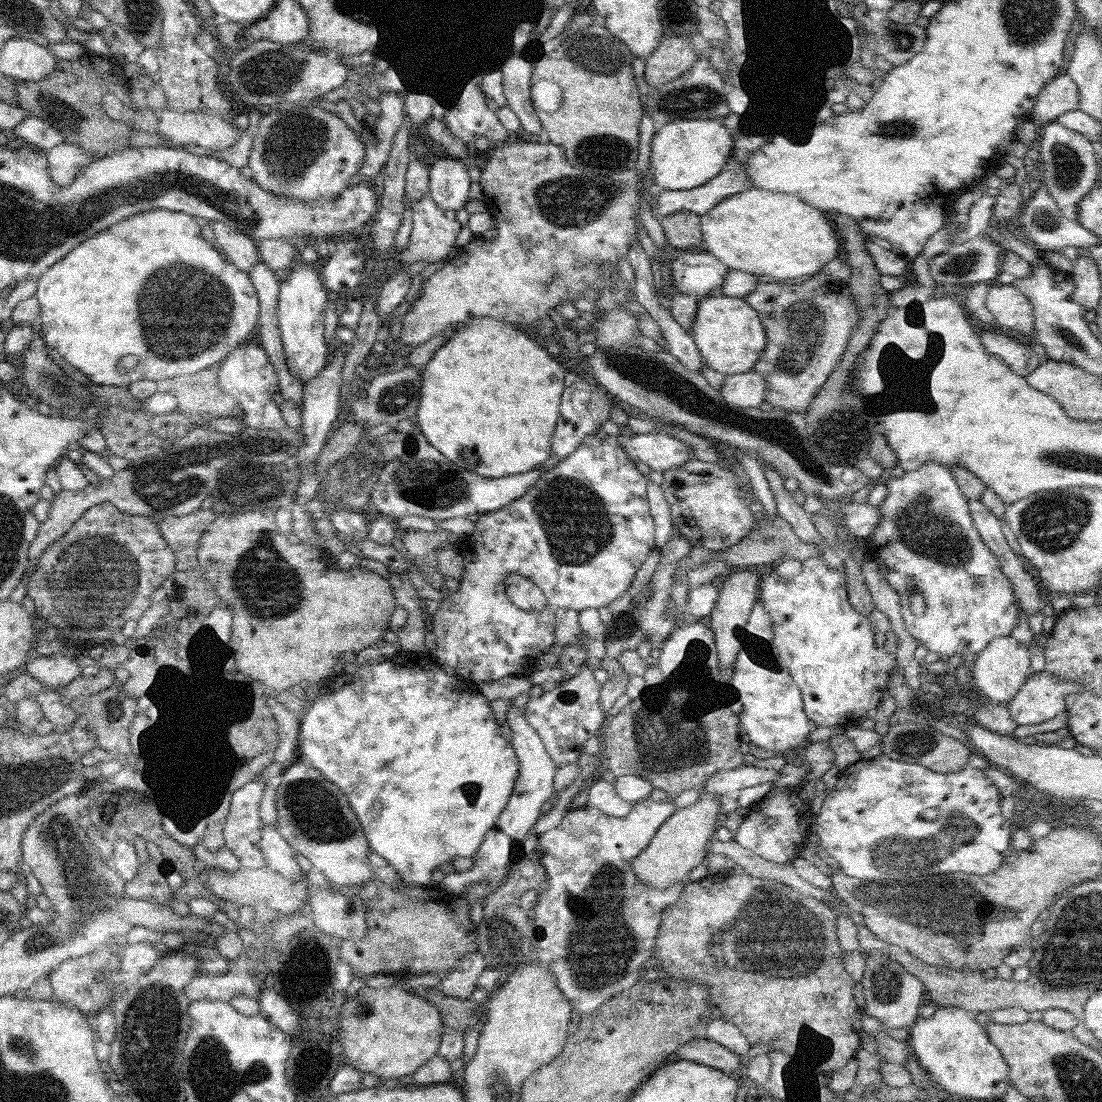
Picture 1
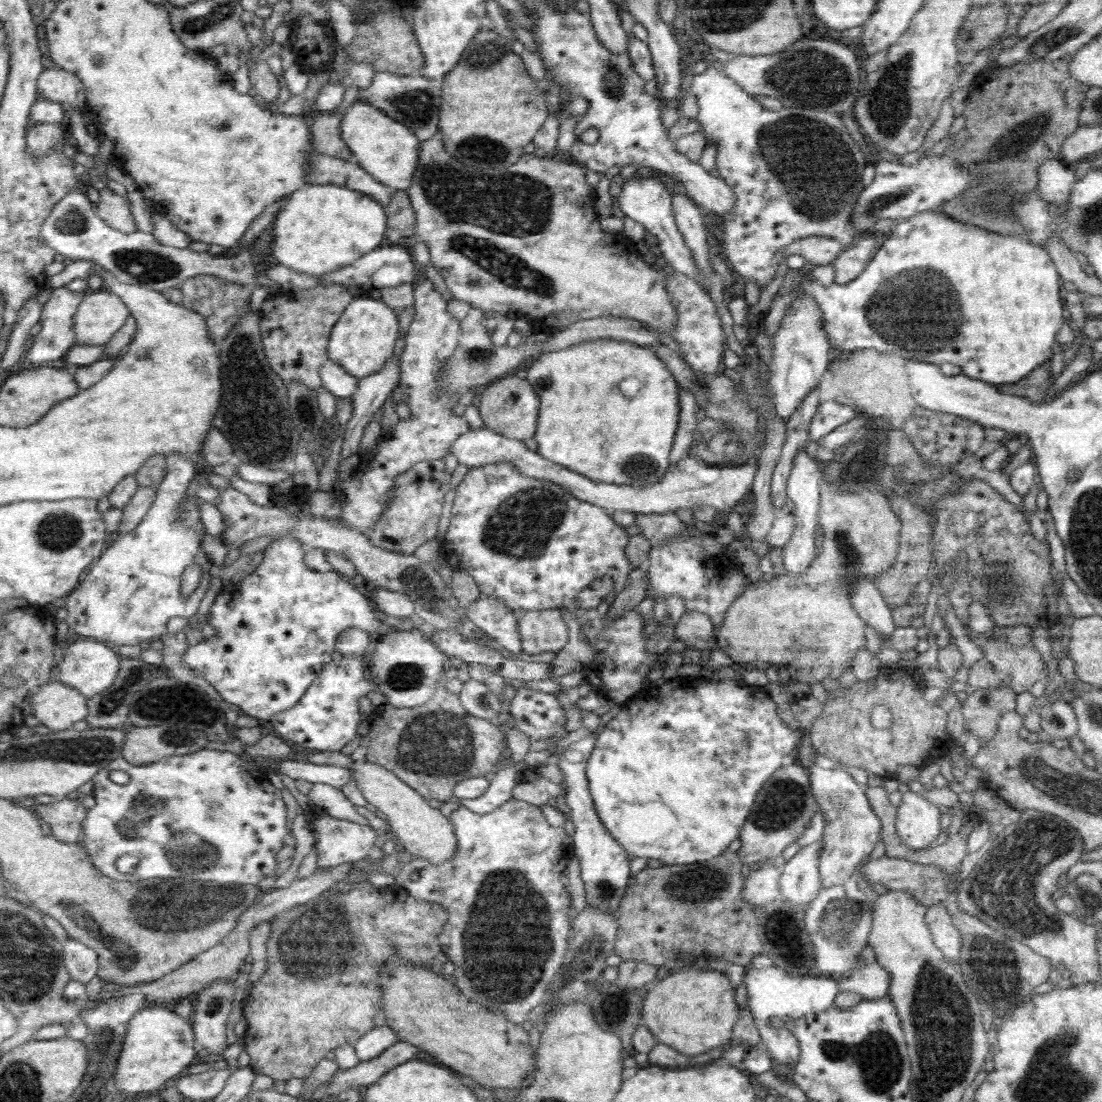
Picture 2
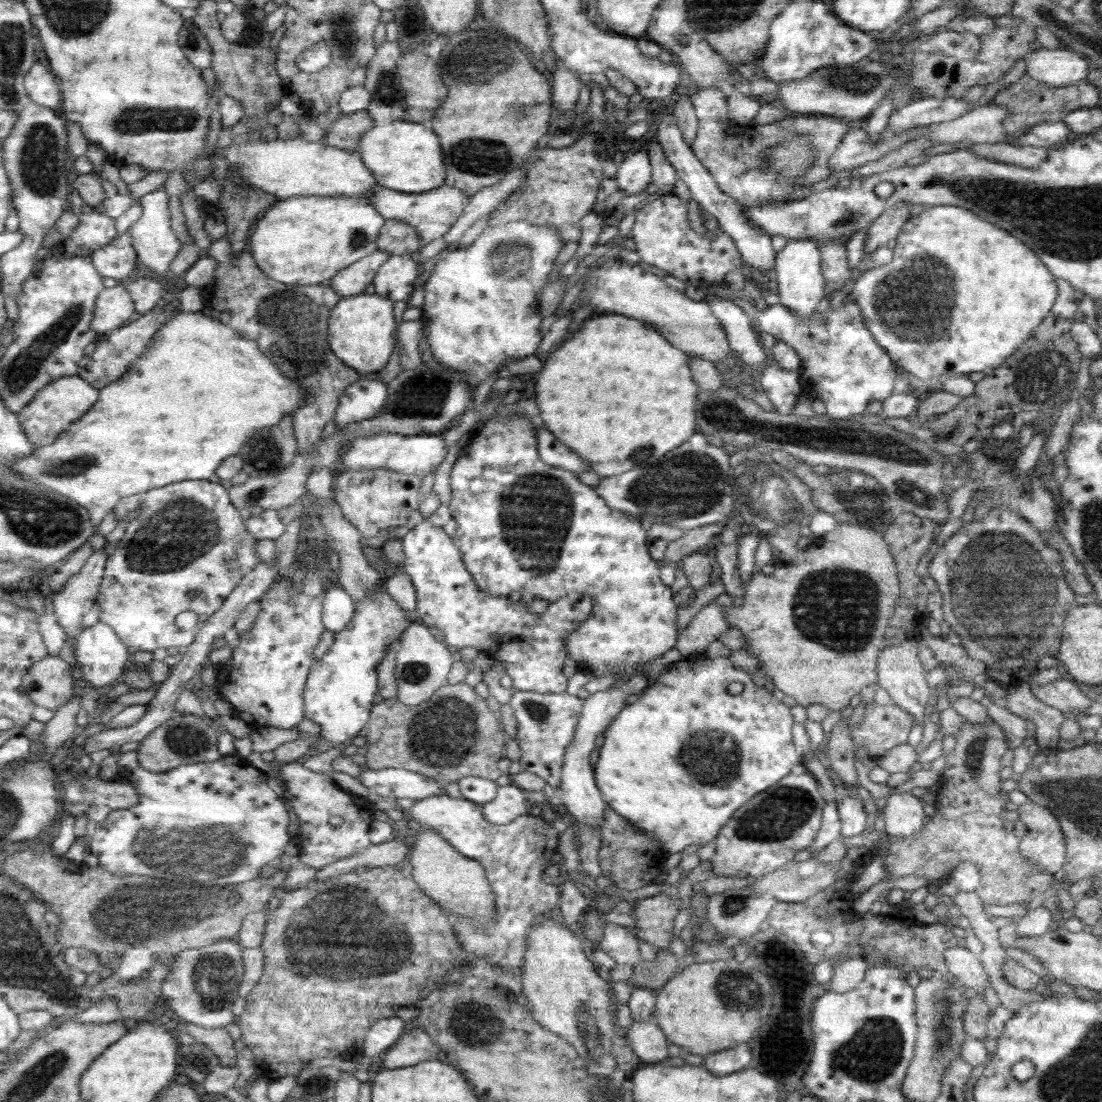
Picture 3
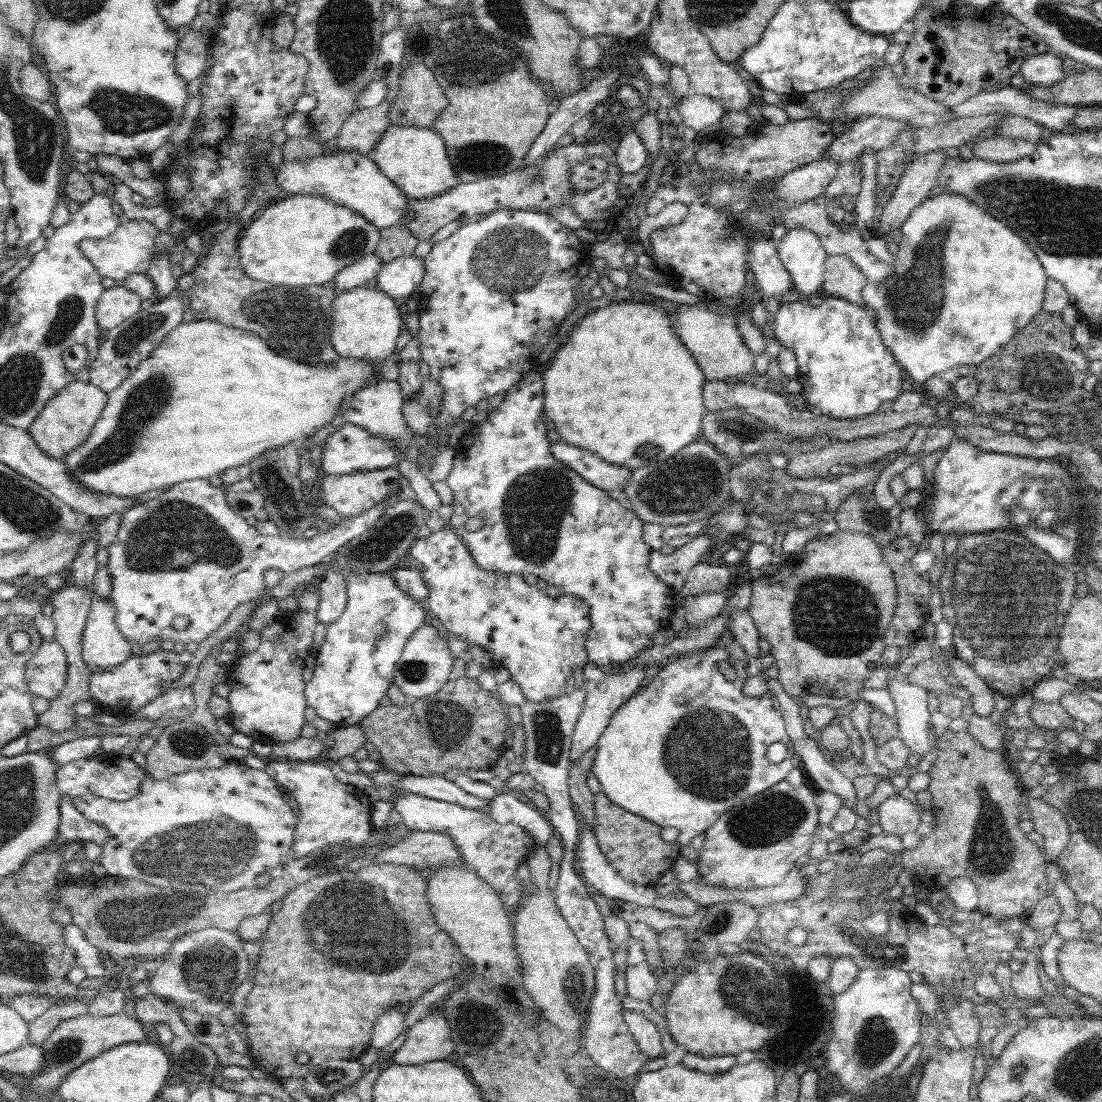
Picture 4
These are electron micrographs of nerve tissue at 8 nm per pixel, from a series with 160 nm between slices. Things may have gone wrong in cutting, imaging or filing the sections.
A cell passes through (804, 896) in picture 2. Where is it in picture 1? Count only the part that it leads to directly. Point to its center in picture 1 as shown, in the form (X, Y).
(276, 852)

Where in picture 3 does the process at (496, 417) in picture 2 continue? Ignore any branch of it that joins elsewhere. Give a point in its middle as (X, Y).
(554, 453)

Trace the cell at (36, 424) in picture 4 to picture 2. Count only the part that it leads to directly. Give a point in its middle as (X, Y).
(25, 396)

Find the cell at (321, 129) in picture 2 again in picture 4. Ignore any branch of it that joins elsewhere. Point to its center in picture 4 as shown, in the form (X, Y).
(358, 134)

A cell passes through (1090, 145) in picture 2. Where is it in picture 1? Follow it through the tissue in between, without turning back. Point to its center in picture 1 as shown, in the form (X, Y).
(37, 133)

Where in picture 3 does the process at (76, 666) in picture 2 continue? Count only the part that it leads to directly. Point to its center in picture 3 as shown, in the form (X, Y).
(102, 658)

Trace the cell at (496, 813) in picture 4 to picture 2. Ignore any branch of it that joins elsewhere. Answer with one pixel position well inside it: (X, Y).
(499, 791)

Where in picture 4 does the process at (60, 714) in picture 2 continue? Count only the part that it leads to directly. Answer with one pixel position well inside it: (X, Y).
(44, 675)

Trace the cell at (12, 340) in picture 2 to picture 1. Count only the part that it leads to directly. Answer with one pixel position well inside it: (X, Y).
(1088, 293)

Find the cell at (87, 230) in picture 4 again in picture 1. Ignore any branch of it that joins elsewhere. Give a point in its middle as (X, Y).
(1060, 326)

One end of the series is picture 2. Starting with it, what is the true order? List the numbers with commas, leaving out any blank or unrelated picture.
2, 1, 3, 4

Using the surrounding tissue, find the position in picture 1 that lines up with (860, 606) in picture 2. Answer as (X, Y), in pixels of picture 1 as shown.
(242, 598)

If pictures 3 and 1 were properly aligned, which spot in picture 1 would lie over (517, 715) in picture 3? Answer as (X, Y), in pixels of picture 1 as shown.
(592, 712)

